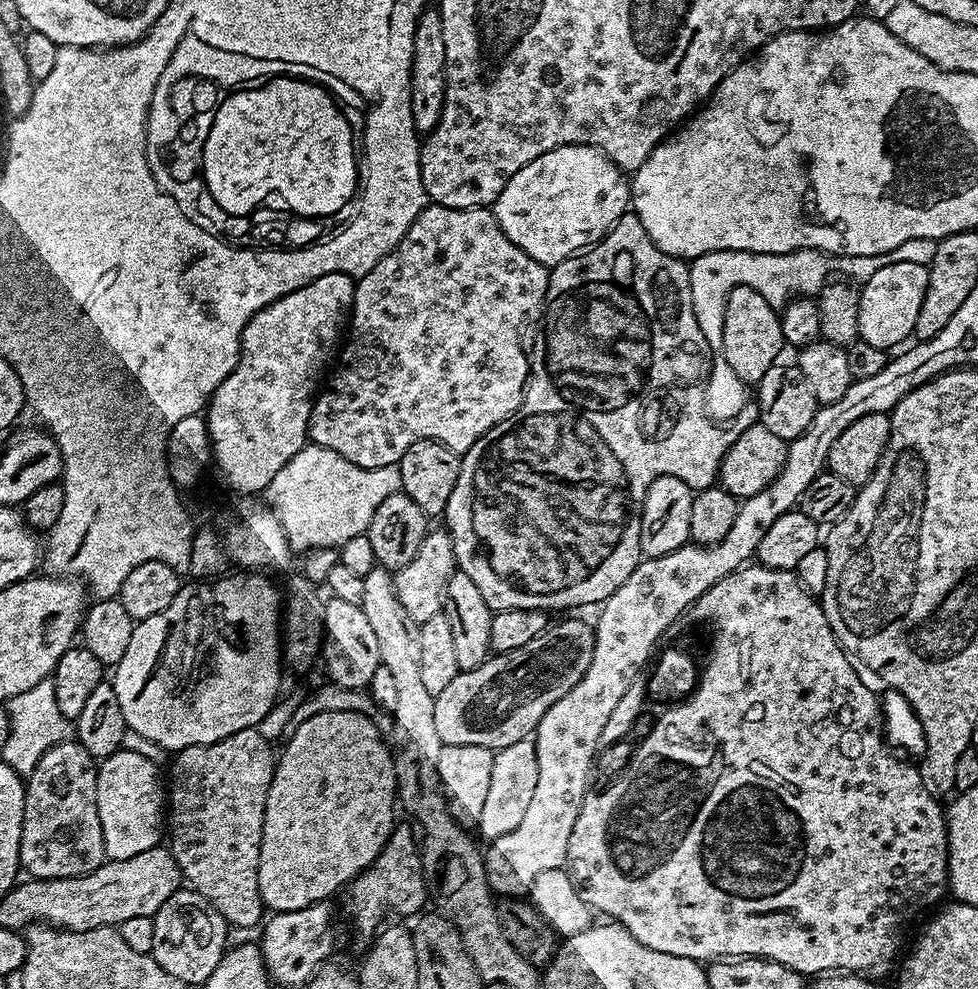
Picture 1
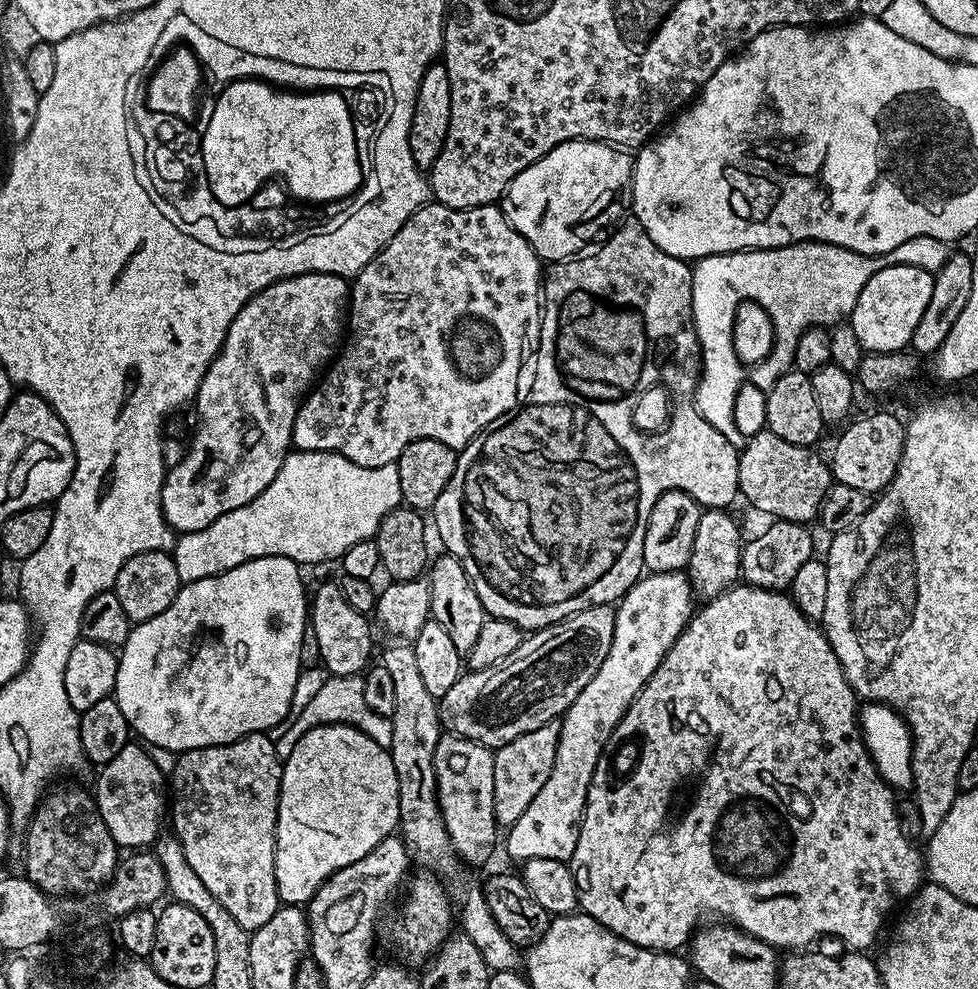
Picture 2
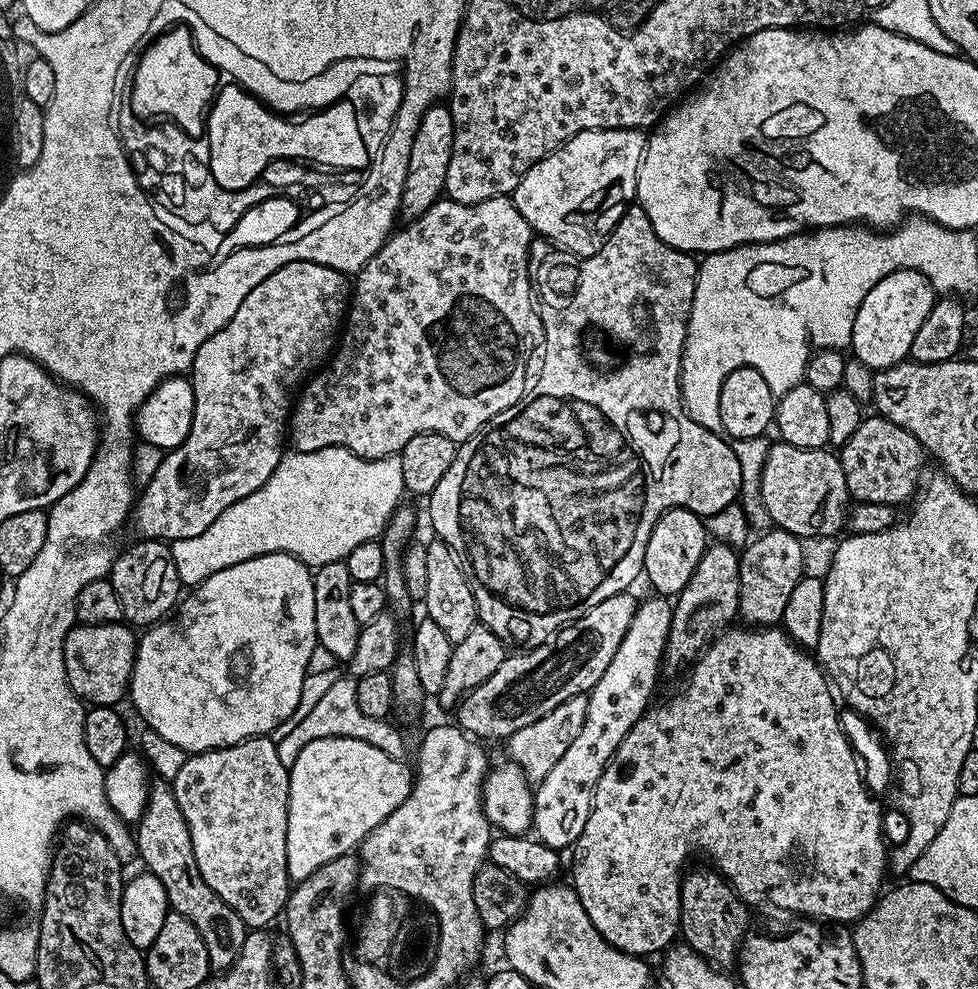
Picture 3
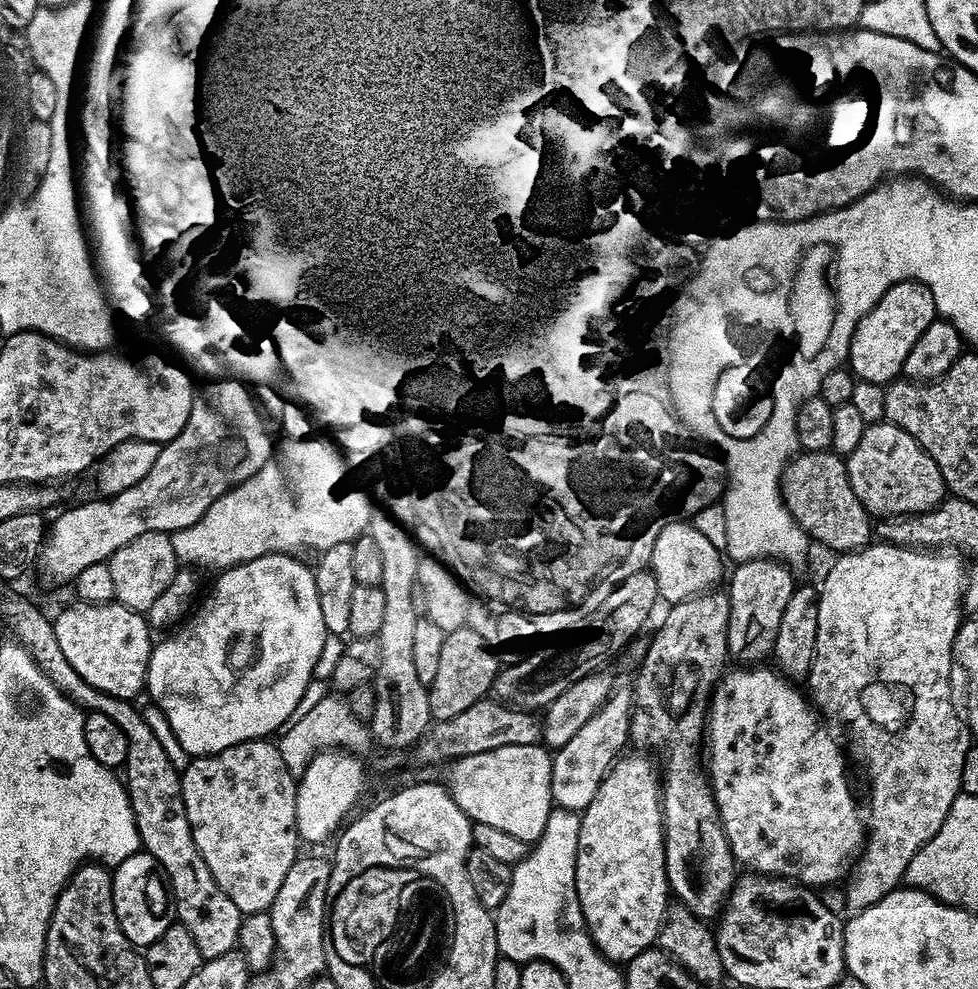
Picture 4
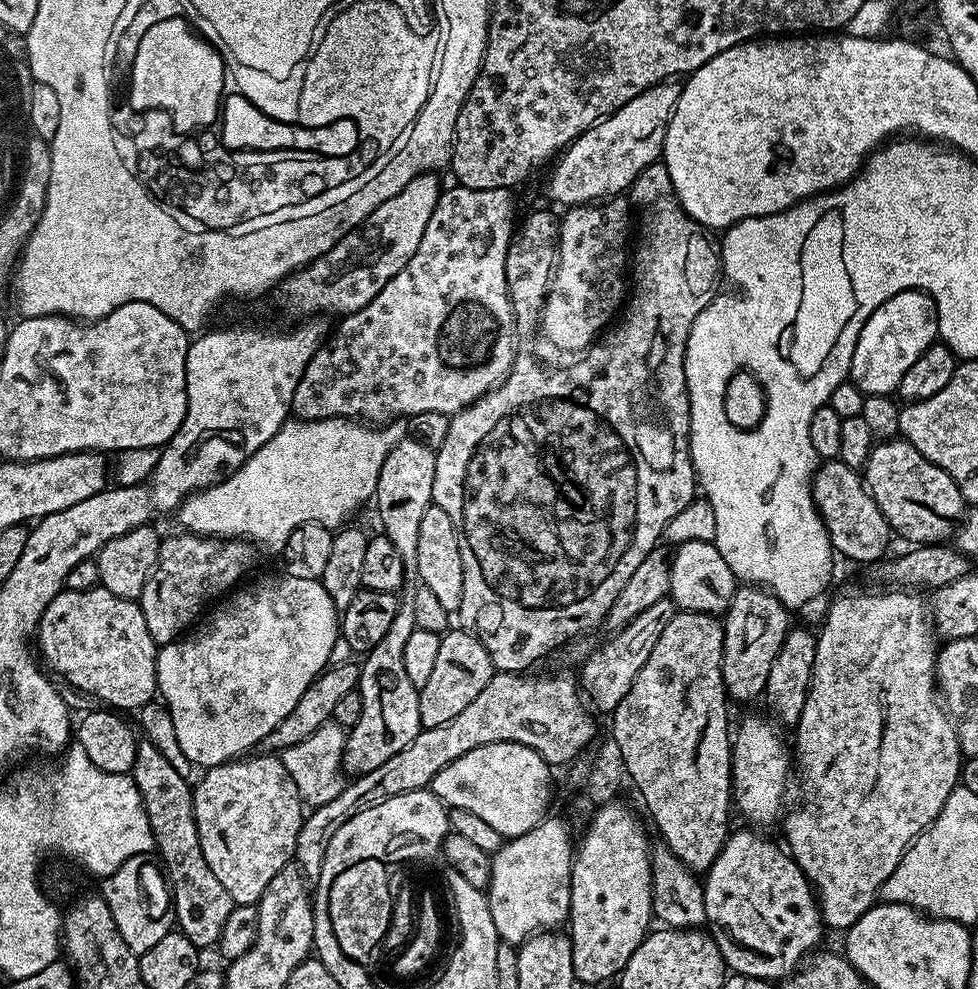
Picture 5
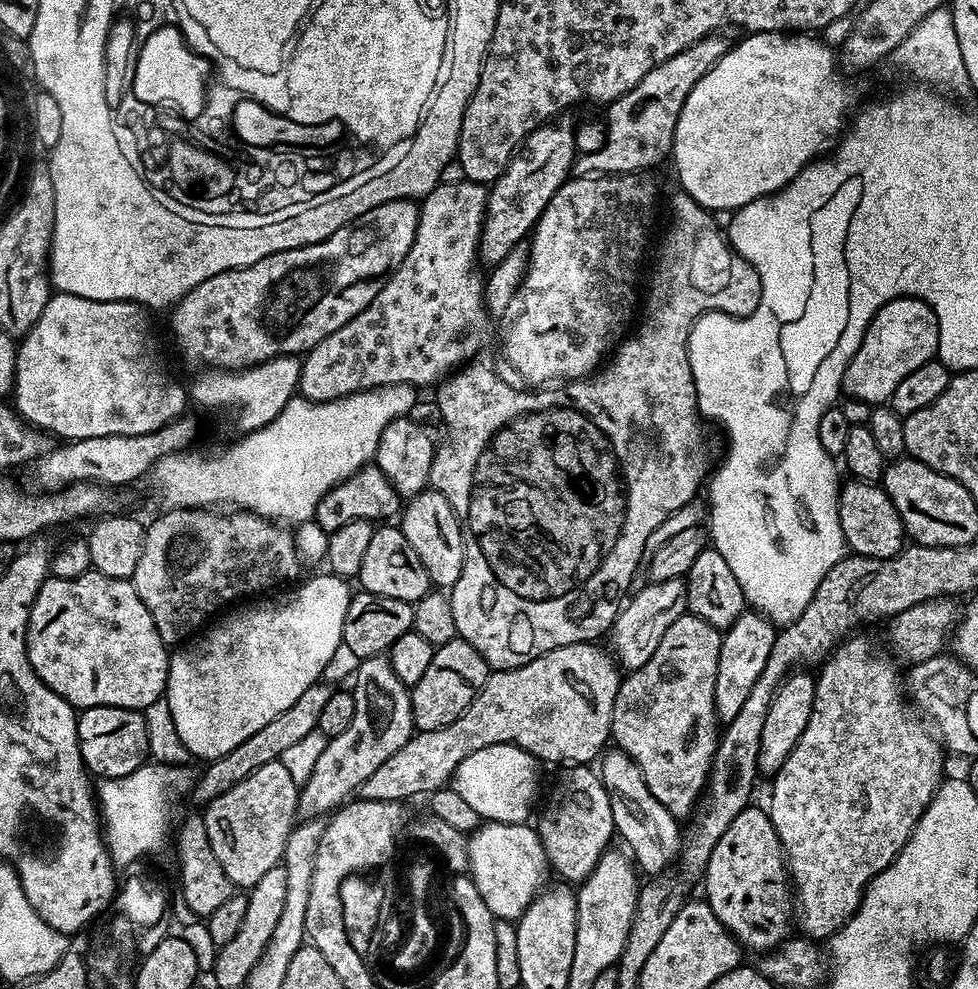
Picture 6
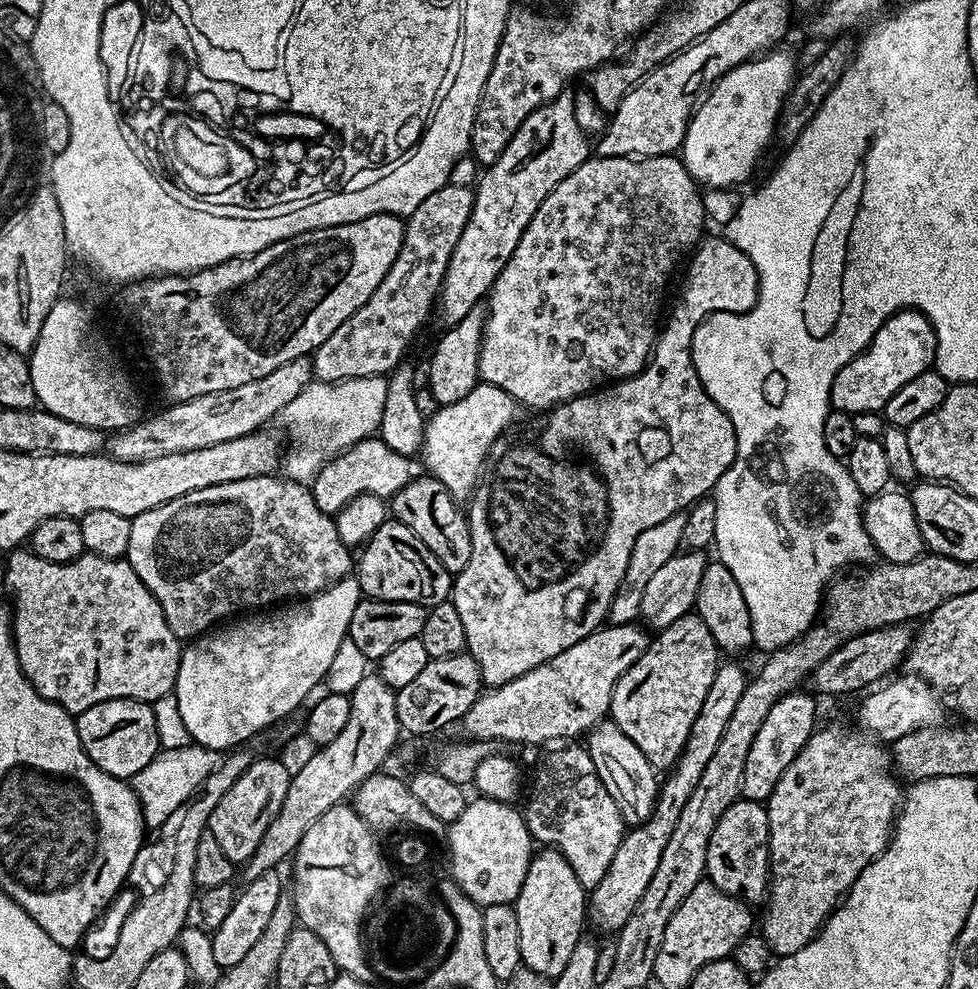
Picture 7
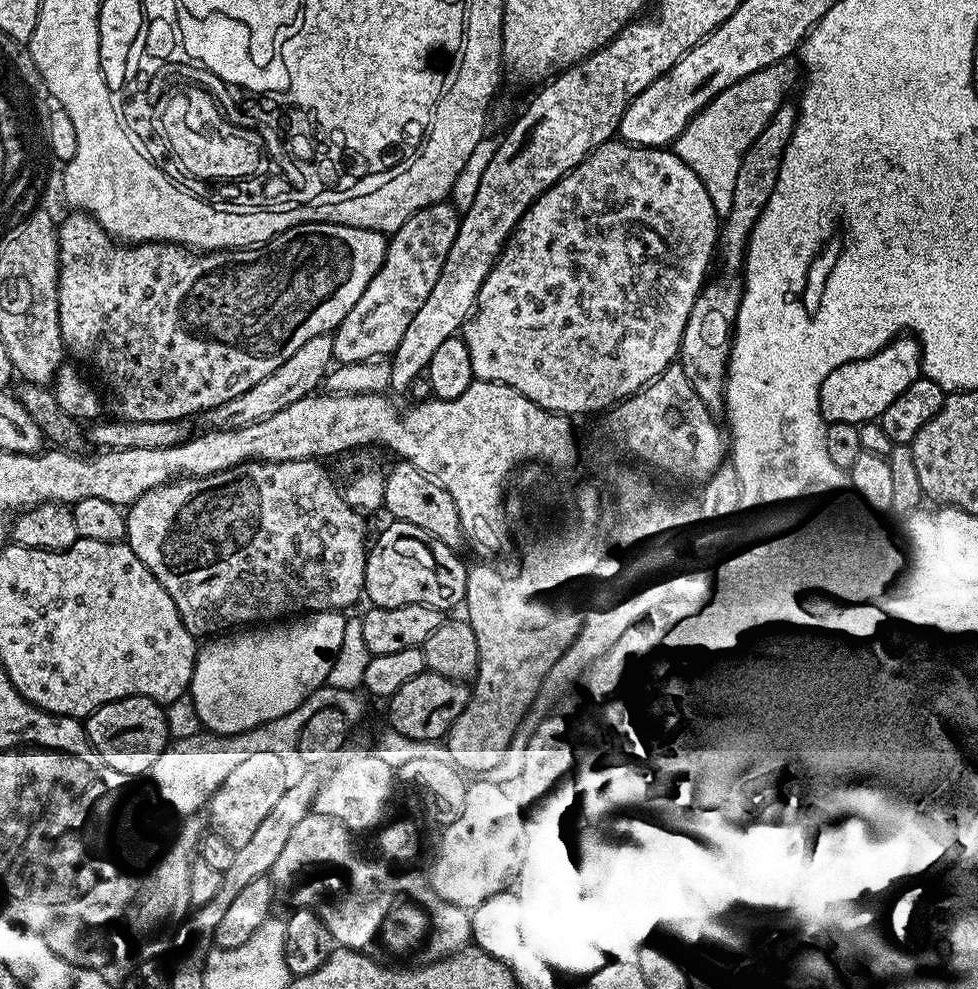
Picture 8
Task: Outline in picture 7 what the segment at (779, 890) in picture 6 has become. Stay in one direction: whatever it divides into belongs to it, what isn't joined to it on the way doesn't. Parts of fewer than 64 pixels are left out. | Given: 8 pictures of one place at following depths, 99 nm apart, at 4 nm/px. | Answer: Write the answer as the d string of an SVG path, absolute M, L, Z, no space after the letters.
M738 798L726 806L726 814L718 818L710 846L706 850L706 876L718 890L756 906L765 899L770 888L770 857L768 855L768 809L759 800Z

